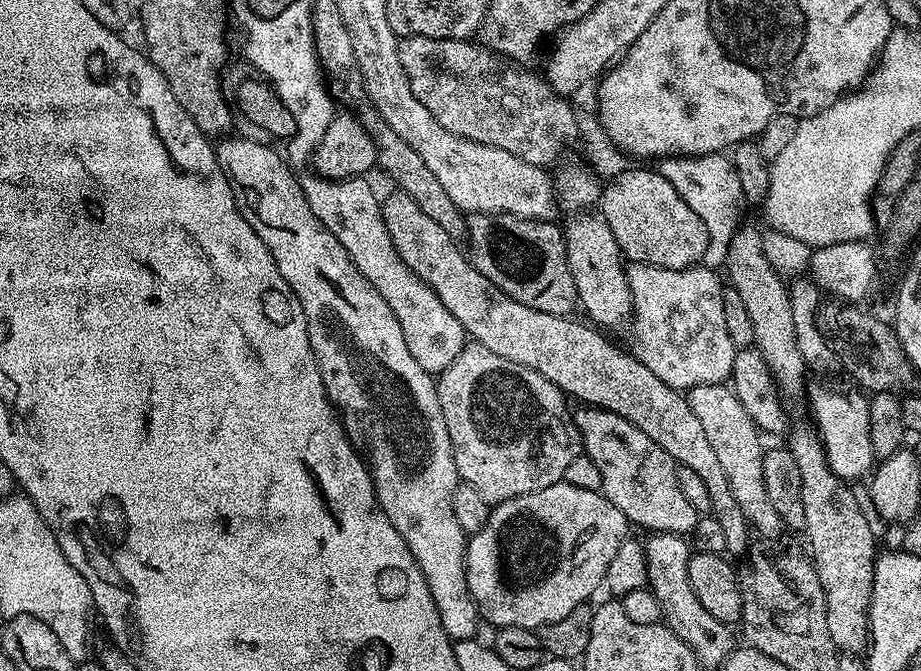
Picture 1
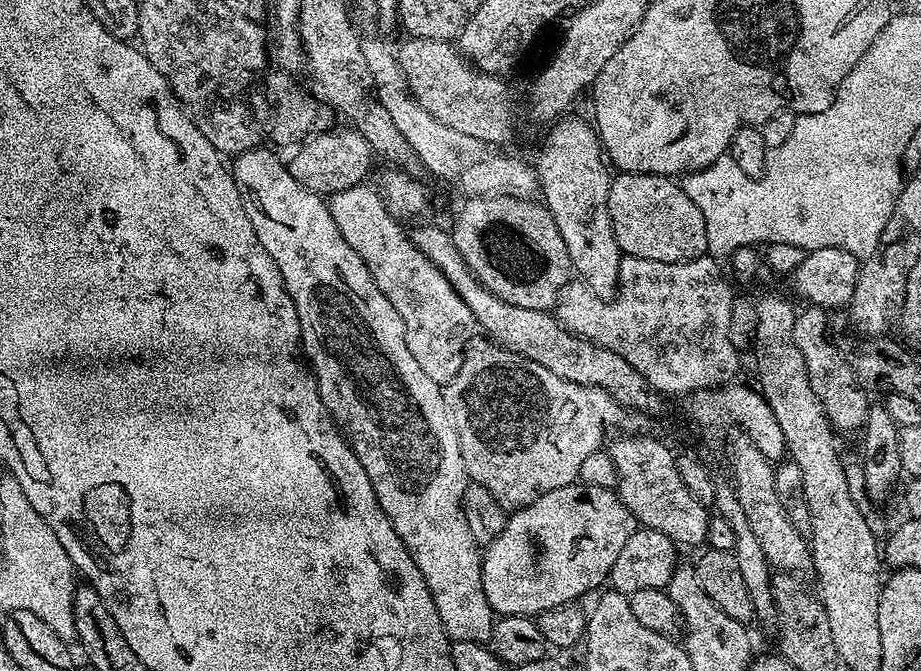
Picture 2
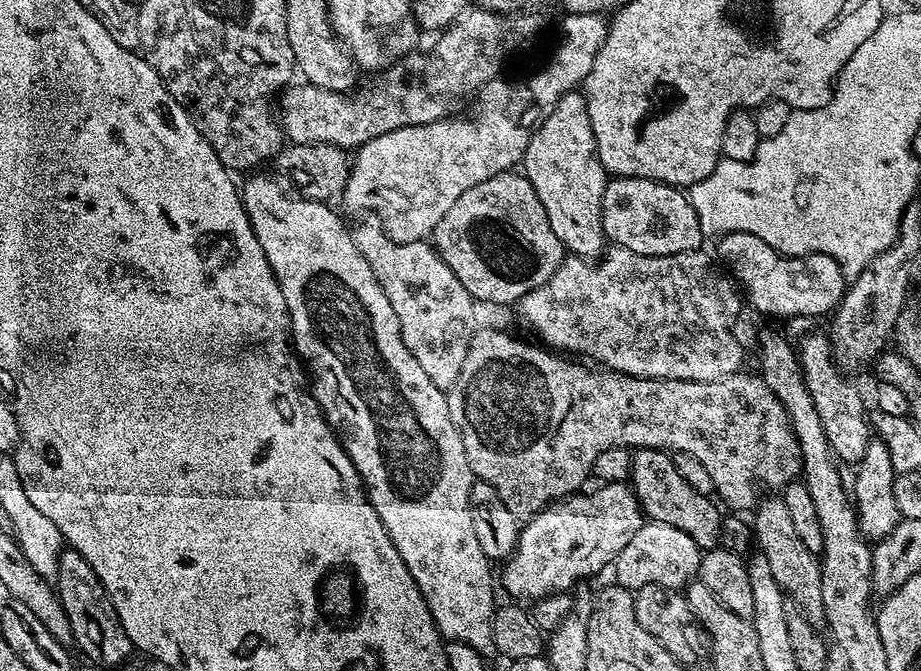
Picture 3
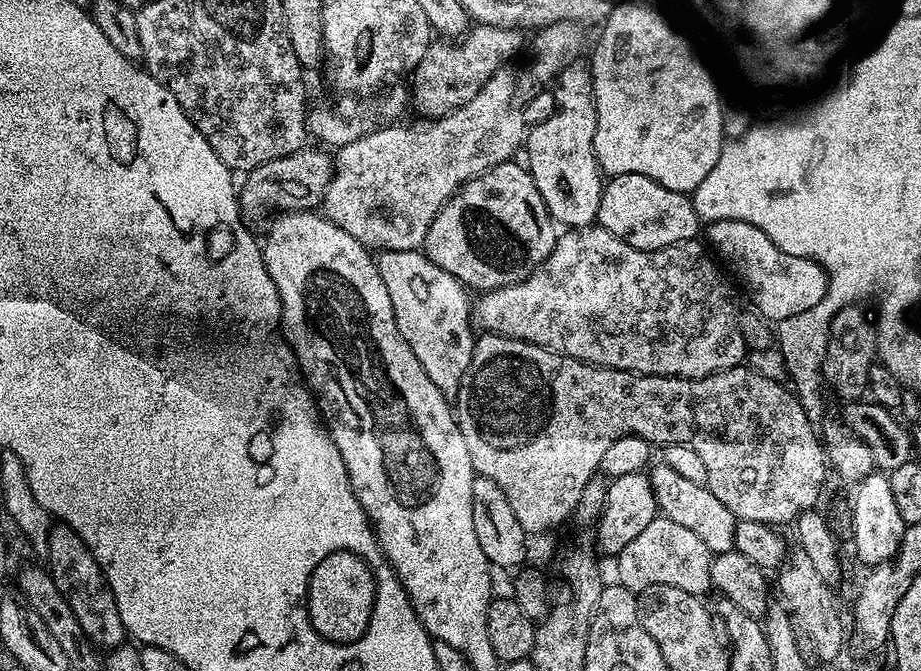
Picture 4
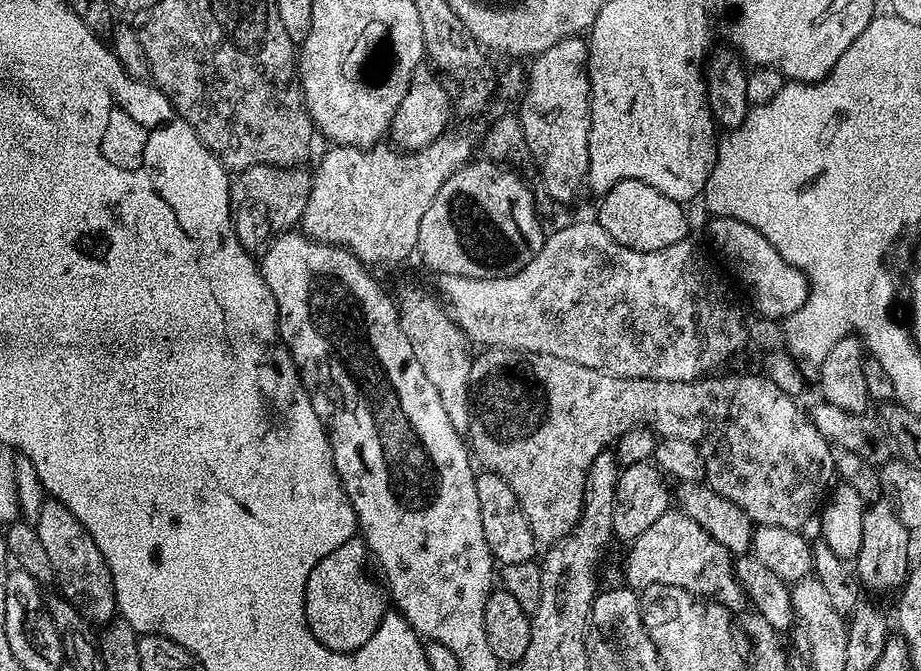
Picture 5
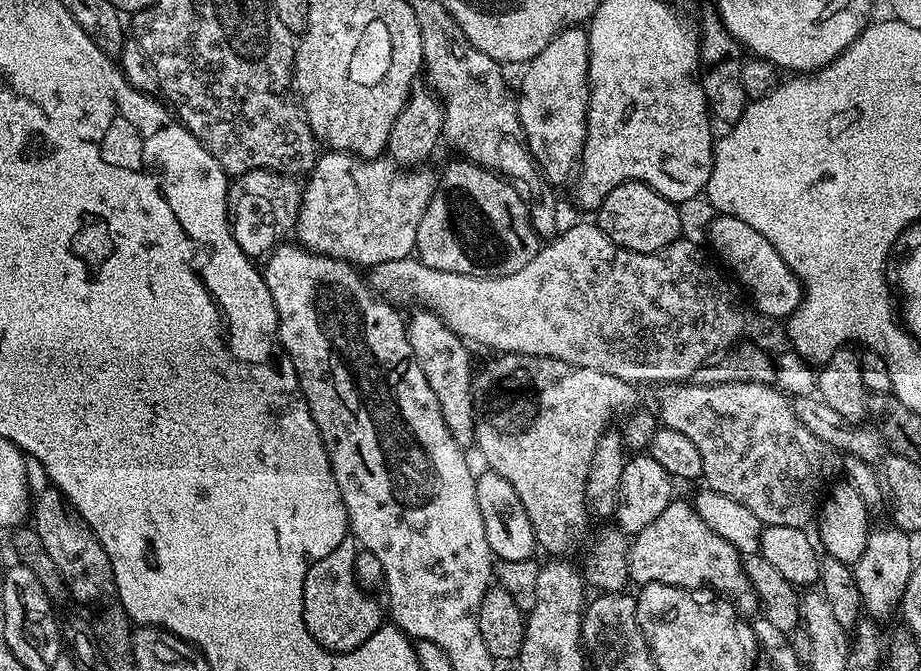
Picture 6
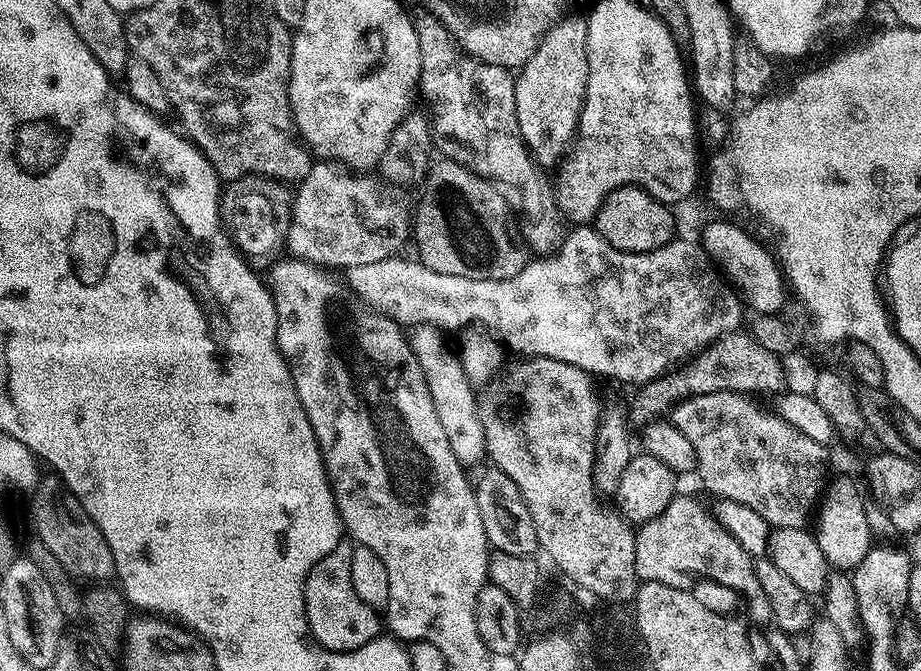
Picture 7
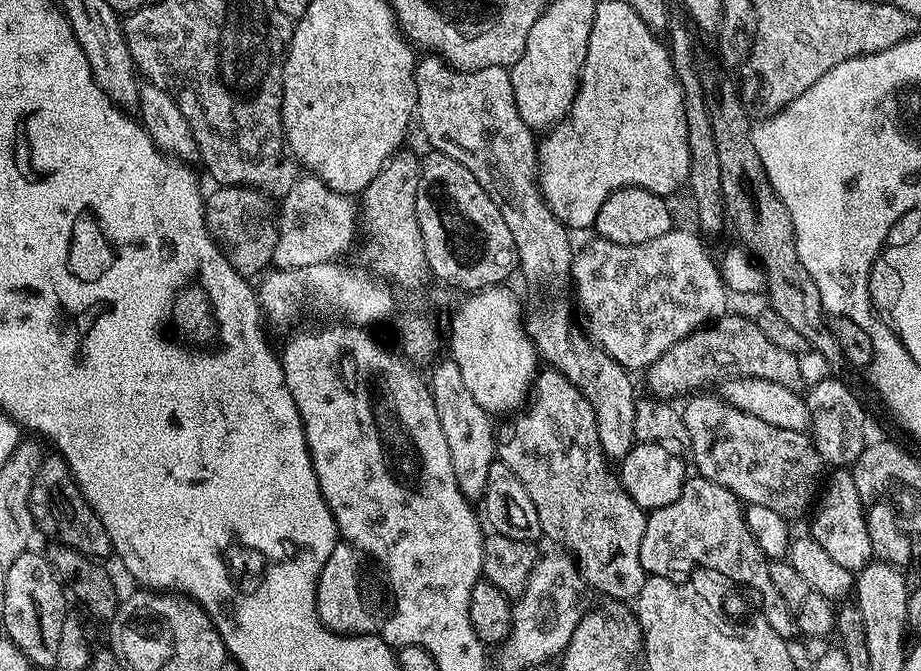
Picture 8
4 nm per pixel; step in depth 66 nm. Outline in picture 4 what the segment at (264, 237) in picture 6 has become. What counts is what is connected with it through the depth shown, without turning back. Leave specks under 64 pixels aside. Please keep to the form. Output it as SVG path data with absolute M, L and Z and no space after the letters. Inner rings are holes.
M301 150L286 158L278 158L274 162L266 162L262 166L252 169L243 177L244 185L238 188L238 199L240 202L240 215L245 218L251 216L264 216L267 212L271 214L283 214L286 212L303 212L305 210L316 210L321 207L321 201L327 192L327 186L331 182L333 172L333 157L324 152L308 152Z

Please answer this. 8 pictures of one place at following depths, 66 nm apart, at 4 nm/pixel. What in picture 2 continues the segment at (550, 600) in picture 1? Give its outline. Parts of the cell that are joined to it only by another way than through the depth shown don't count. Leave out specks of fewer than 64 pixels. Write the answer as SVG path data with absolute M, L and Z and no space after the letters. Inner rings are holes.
M577 482L550 490L526 507L515 509L505 519L502 534L483 549L480 574L486 602L490 602L497 617L535 618L542 610L562 606L571 600L579 601L584 598L580 596L586 595L591 588L599 589L599 584L611 577L614 562L618 562L618 553L626 542L630 542L630 534L634 534L637 527L634 514L630 514L613 489Z

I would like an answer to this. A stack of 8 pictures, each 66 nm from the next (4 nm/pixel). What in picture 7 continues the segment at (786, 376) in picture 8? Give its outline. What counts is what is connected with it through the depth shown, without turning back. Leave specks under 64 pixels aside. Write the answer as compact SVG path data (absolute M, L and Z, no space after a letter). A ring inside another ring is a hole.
M735 330L717 337L712 344L701 348L683 366L664 371L660 376L639 385L633 391L636 393L633 394L632 401L626 404L626 415L629 425L640 430L645 424L671 413L677 404L681 404L690 396L711 392L779 393L784 387L784 365L781 357L766 350L766 346L759 344L747 331ZM684 366L685 368L682 368Z

